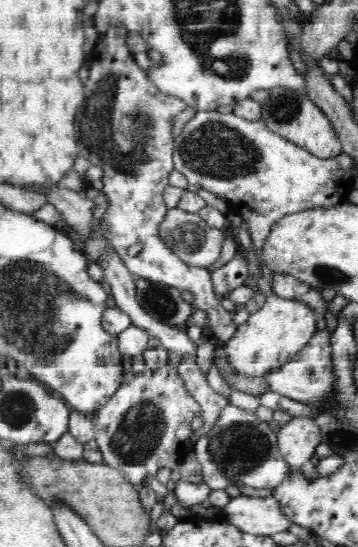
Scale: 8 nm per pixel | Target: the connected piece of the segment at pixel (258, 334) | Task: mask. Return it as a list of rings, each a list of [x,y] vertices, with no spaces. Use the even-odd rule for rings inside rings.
[[[262,267],[262,275],[256,287],[265,294],[265,304],[251,316],[245,324],[237,327],[230,341],[225,342],[226,359],[232,372],[237,376],[265,376],[267,372],[287,364],[298,352],[308,344],[312,334],[317,332],[315,311],[305,302],[295,299],[281,298],[272,290],[273,271]]]

